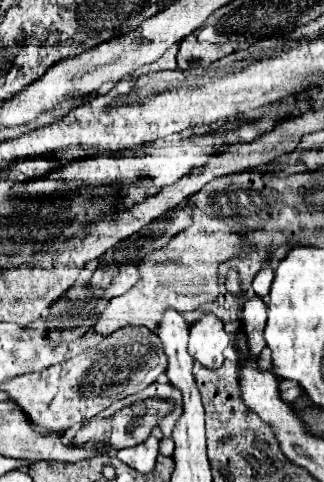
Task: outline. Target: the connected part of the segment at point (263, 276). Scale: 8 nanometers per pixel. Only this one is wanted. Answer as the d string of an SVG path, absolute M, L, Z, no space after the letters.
M264 262L262 270L256 274L254 282L252 282L252 290L254 294L258 294L260 298L264 298L270 290L270 284L274 280L274 272L272 272L272 262Z

